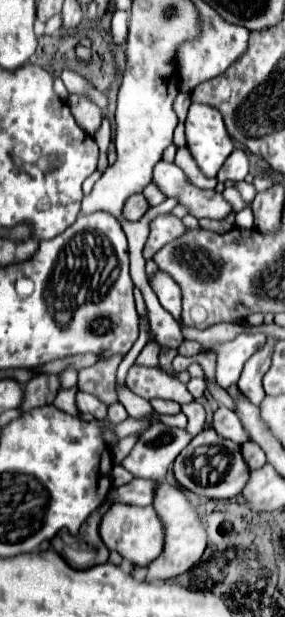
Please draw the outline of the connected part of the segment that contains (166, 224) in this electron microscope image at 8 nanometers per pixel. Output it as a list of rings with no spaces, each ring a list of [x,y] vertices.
[[[171,212],[159,214],[155,220],[151,220],[151,234],[149,234],[147,242],[145,242],[143,258],[151,260],[155,256],[155,252],[159,252],[159,248],[169,244],[169,240],[181,238],[187,230],[189,228],[183,224],[183,220],[173,216]]]

